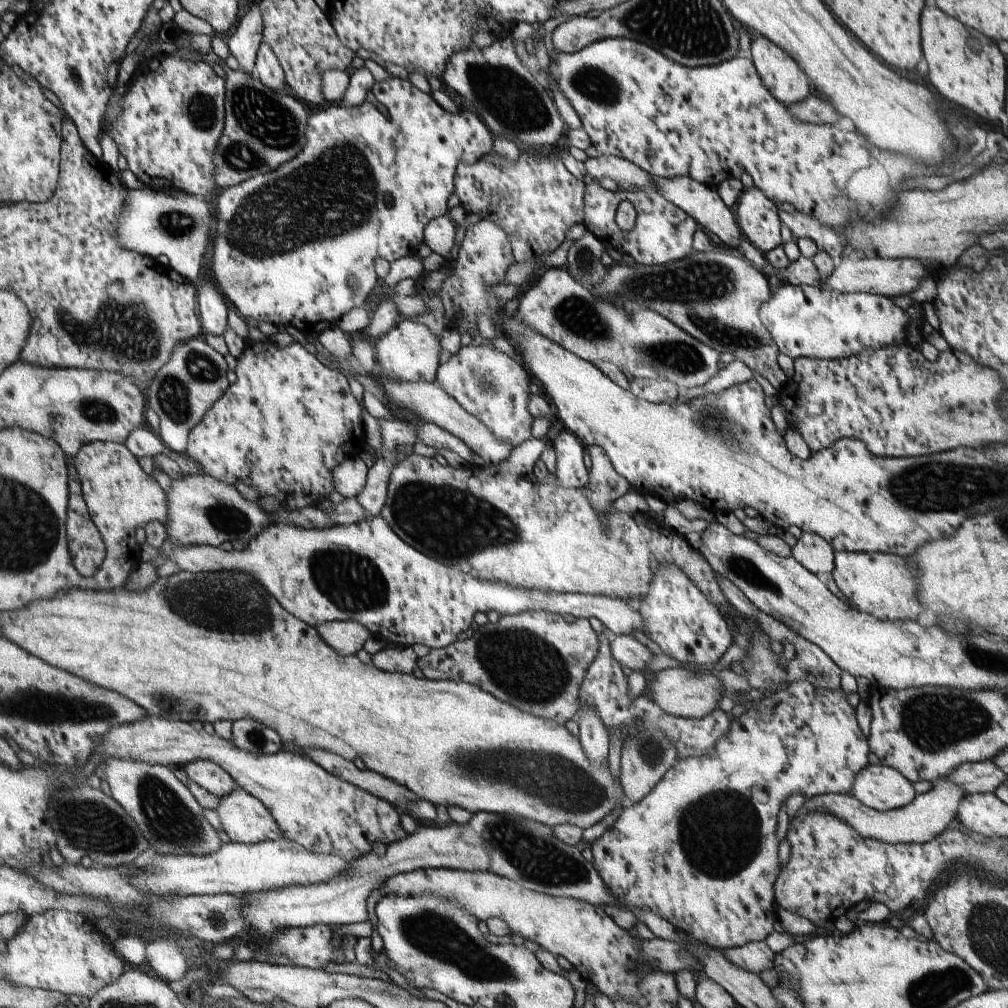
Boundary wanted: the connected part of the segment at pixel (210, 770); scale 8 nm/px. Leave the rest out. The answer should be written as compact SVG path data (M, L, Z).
M197 760L182 766L190 781L209 790L213 795L229 795L234 788L234 779L218 764L207 760Z

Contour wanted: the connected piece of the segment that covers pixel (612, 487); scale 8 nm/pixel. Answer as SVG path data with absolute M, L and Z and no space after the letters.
M590 445L587 449L592 467L589 471L589 484L582 490L593 507L602 513L603 523L607 525L607 512L617 498L628 492L631 484L614 468L608 453L601 446Z

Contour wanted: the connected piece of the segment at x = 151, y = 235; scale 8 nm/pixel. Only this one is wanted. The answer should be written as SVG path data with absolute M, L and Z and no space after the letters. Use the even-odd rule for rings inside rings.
M146 186L142 189L130 189L125 211L117 223L117 239L124 248L155 259L160 254L166 254L170 266L180 276L196 283L210 240L210 204L206 202L206 198L200 200L188 193L184 194L184 198L169 196L161 189Z

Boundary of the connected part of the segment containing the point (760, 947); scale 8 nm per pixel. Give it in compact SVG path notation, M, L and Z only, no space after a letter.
M752 941L744 946L719 950L729 962L743 971L756 973L769 971L775 965L776 955L766 941Z

